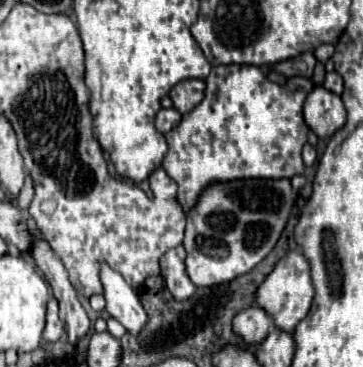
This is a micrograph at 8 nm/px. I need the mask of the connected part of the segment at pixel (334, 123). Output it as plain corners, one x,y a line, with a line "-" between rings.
315,85
303,105
305,123
321,137
331,137
345,125
345,107
339,95
329,93
323,85

